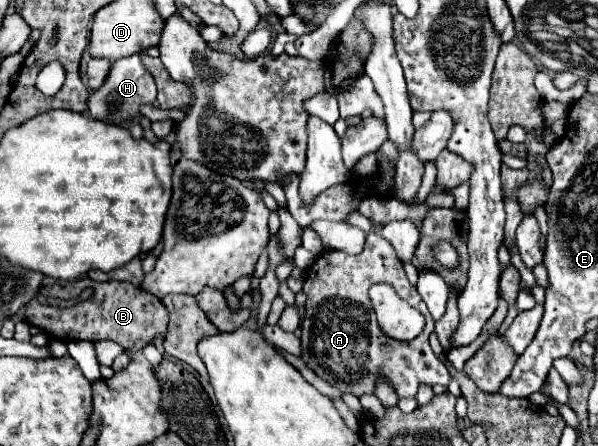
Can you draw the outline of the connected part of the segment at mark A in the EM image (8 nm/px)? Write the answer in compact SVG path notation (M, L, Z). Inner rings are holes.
M373 223L373 231L367 233L365 247L359 255L325 249L307 269L307 277L303 283L307 303L301 325L301 359L323 381L341 389L341 393L353 393L357 397L373 395L377 381L387 381L393 385L399 397L411 399L415 397L421 383L439 383L447 387L451 377L429 345L429 335L435 329L433 317L431 313L427 313L427 305L423 303L421 295L409 285L403 263L395 255L395 249L383 237L379 237L377 229L383 229L383 225ZM375 283L393 285L395 293L401 299L405 299L411 307L419 309L425 315L427 325L419 337L411 341L391 341L391 337L383 337L369 299L369 289Z

